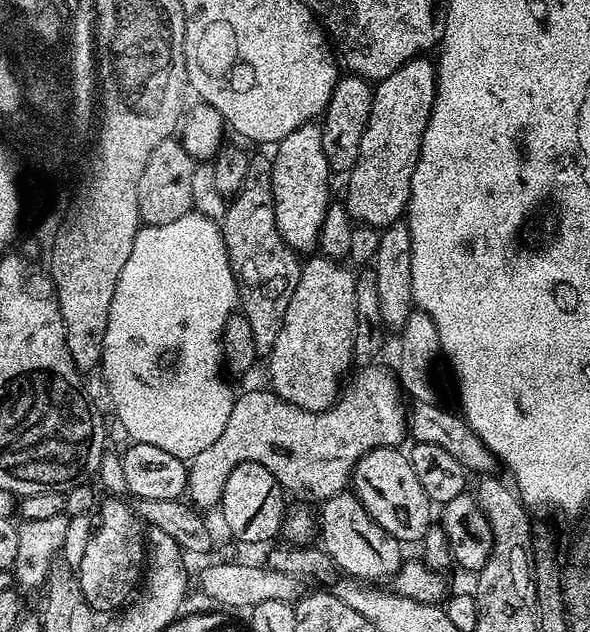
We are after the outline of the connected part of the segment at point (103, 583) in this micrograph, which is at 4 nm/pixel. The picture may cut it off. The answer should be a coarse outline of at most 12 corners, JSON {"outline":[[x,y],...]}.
{"outline":[[101,501],[80,554],[93,611],[141,585],[146,530],[126,502]]}

